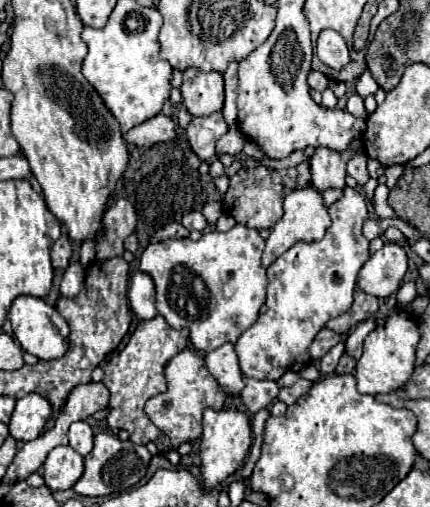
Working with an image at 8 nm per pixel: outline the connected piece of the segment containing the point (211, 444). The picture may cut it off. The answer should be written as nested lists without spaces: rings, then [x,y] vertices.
[[[206,409],[204,411],[204,435],[200,443],[200,459],[202,459],[202,485],[206,491],[220,485],[226,477],[234,475],[242,465],[252,445],[252,431],[250,431],[250,419],[246,413],[236,409]]]

